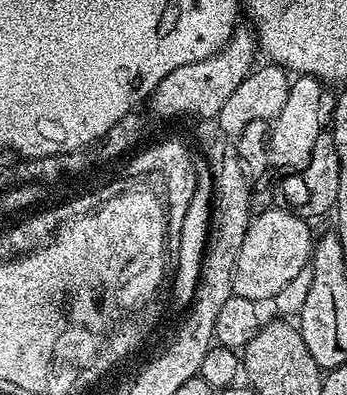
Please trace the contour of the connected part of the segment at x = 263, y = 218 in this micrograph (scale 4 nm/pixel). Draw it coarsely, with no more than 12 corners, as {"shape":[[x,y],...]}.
{"shape":[[279,205],[252,218],[235,294],[274,300],[308,270],[308,220]]}

